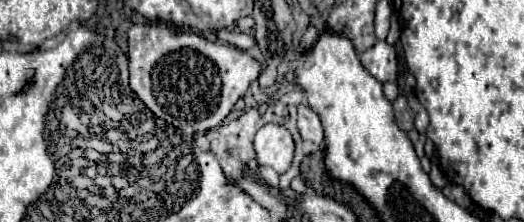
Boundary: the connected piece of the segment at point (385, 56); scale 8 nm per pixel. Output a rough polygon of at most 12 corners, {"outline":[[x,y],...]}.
{"outline":[[377,41],[359,57],[381,83],[397,79],[397,55]]}

